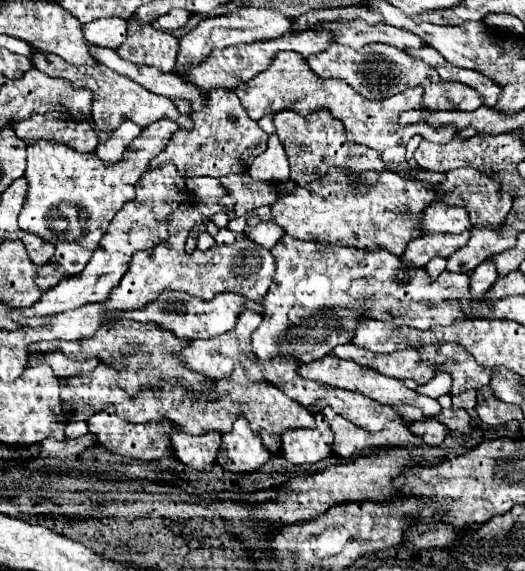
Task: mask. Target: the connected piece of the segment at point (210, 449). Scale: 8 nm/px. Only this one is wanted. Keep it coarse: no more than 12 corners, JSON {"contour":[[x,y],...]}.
{"contour":[[174,426],[170,442],[178,460],[196,470],[216,462],[220,436],[192,436]]}

